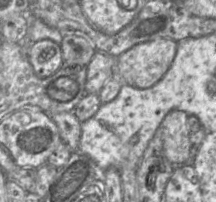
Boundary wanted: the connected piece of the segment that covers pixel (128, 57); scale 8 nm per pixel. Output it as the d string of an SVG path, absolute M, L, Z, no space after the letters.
M156 39L137 44L116 58L116 75L123 84L150 88L167 72L176 55L177 42Z

